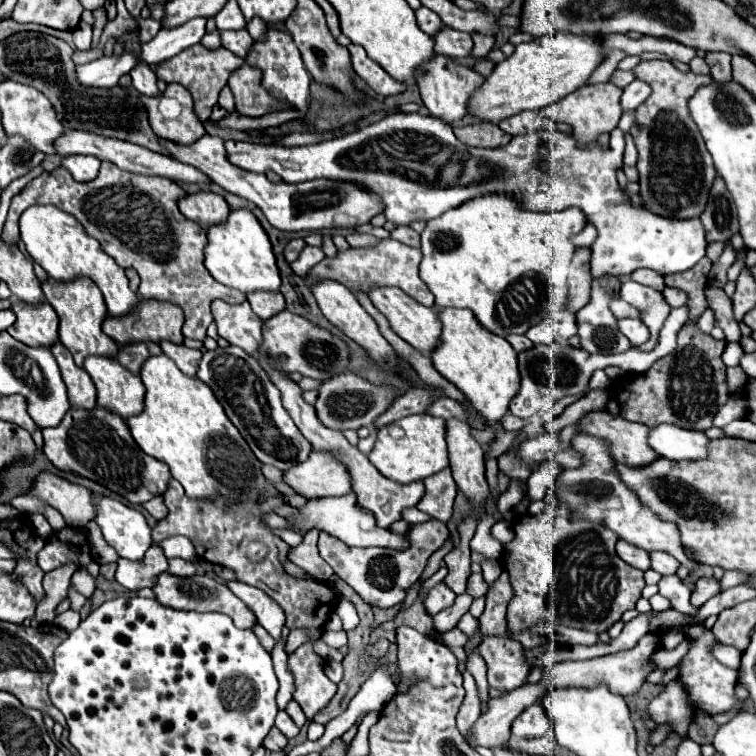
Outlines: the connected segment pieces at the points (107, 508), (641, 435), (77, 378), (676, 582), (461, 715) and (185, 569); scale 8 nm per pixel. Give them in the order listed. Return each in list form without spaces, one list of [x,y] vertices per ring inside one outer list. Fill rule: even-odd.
[[[100,495],[94,497],[96,507],[96,523],[102,529],[102,535],[110,547],[116,549],[116,553],[130,561],[140,561],[150,549],[152,541],[152,529],[148,527],[144,515],[124,505],[118,499],[108,499]]]
[[[606,409],[586,413],[578,419],[578,433],[598,435],[610,445],[610,453],[614,461],[624,463],[628,467],[640,467],[648,461],[658,459],[654,449],[650,449],[648,441],[648,427],[642,423],[626,421],[620,415],[612,415]]]
[[[56,341],[52,347],[50,347],[58,367],[60,367],[60,373],[62,373],[62,379],[66,383],[66,389],[68,389],[68,399],[74,407],[82,407],[82,409],[92,409],[96,405],[96,387],[90,379],[90,375],[78,367],[72,359],[72,355],[68,353],[66,347],[60,345],[60,341]]]
[[[676,575],[662,577],[658,585],[660,585],[660,595],[664,595],[672,603],[672,609],[680,611],[682,615],[696,615],[698,613],[698,607],[694,607],[690,603],[690,589]]]
[[[464,669],[464,671],[462,671],[462,677],[464,677],[466,697],[464,697],[464,703],[462,703],[460,711],[458,711],[456,725],[458,725],[458,729],[462,731],[462,735],[468,735],[468,733],[470,733],[470,727],[474,725],[474,721],[476,721],[478,715],[480,715],[480,701],[478,701],[476,681],[474,681],[474,677],[470,675],[470,671]]]
[[[170,559],[168,563],[170,563],[168,573],[176,575],[176,577],[192,577],[192,575],[196,573],[194,563],[190,563],[190,561],[184,561],[184,559]]]

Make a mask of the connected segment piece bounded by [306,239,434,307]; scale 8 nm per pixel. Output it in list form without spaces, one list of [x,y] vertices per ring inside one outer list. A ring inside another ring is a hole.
[[[382,239],[374,247],[358,247],[358,249],[348,247],[346,251],[338,251],[338,255],[332,257],[332,259],[324,257],[306,275],[306,285],[312,287],[320,281],[334,279],[334,281],[342,283],[344,287],[348,287],[350,291],[360,291],[360,293],[370,293],[376,287],[400,287],[404,293],[408,293],[418,303],[422,303],[426,307],[432,307],[434,305],[434,295],[428,291],[426,283],[418,275],[420,261],[422,261],[422,251],[420,249],[402,245],[394,239]]]

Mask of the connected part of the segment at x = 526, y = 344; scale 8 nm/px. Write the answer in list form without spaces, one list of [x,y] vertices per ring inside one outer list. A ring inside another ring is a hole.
[[[510,335],[510,337],[506,337],[506,341],[514,347],[516,353],[522,353],[522,351],[532,347],[532,341],[526,335]]]

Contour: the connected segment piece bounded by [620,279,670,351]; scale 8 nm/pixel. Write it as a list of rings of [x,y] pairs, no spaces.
[[[626,279],[620,287],[620,297],[634,305],[642,317],[644,317],[644,325],[650,329],[650,339],[640,345],[642,351],[652,351],[658,343],[658,331],[664,325],[668,313],[670,313],[670,305],[664,301],[660,291],[654,291],[650,287],[644,287],[640,283],[634,283],[630,279]]]

